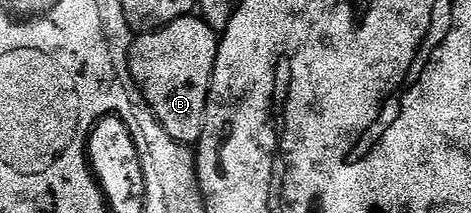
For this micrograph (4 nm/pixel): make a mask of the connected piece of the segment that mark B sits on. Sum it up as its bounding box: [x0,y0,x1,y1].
[130,16,219,144]

